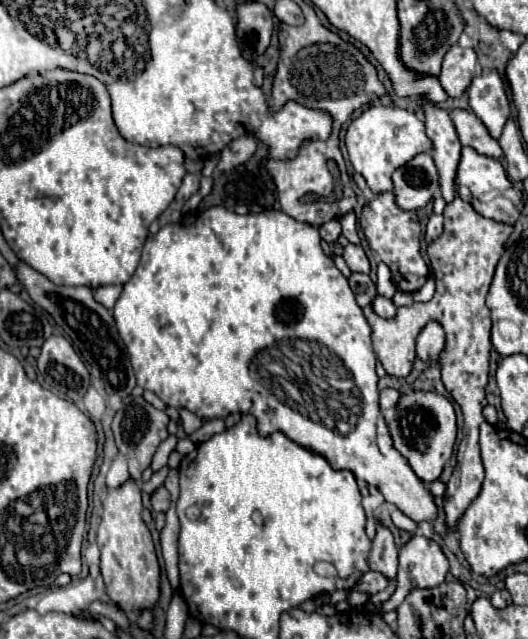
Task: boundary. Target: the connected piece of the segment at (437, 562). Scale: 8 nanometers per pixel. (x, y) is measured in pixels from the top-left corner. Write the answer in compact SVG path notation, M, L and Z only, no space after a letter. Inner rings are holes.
M413 536L399 552L399 572L397 572L397 590L395 594L375 606L369 604L373 612L389 612L395 610L405 596L411 592L411 588L433 588L445 582L445 576L449 572L449 562L433 540L425 536Z

